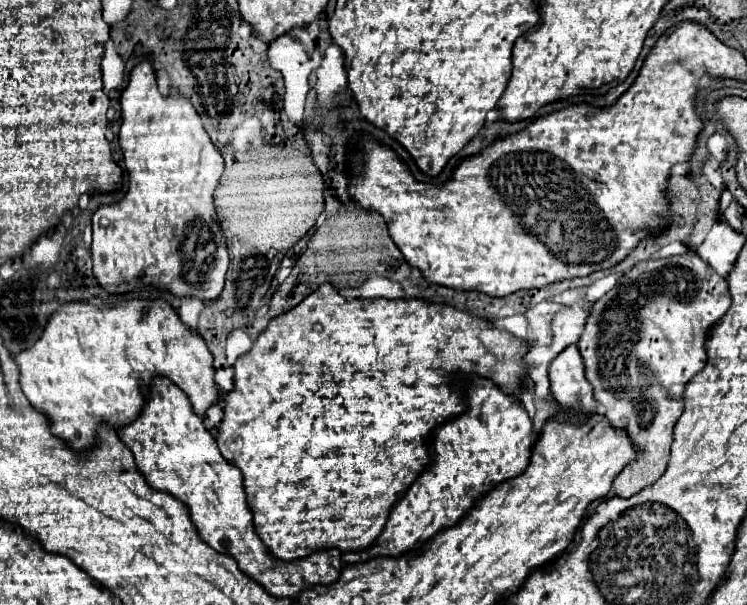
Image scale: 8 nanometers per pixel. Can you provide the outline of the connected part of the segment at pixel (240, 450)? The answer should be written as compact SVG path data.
M330 283L320 285L294 309L274 317L268 323L268 327L260 333L260 337L254 341L252 349L236 359L232 367L234 389L224 395L226 401L224 419L220 421L220 427L216 431L216 441L222 457L228 463L236 465L244 475L244 491L248 507L254 515L254 529L262 539L262 543L268 547L268 551L282 561L294 561L300 557L308 557L310 553L320 549L336 547L344 553L344 551L360 551L372 545L380 535L392 505L406 493L406 489L430 463L428 455L430 433L444 421L464 411L464 403L460 397L462 395L460 385L464 383L464 379L468 379L474 371L482 375L486 373L486 377L498 383L504 391L516 393L516 387L520 385L522 377L528 371L528 367L522 361L522 355L526 351L528 347L522 339L514 337L512 333L494 329L484 319L478 319L466 311L458 311L450 305L428 303L422 299L384 299L384 297L346 301L344 297L338 295L338 291Z

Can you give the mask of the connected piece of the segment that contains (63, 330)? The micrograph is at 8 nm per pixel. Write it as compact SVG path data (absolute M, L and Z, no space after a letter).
M124 299L124 301L118 301L114 307L108 307L108 305L104 305L104 307L94 307L94 305L88 303L88 301L68 301L68 303L60 303L58 311L50 315L50 319L48 319L48 323L46 323L46 327L44 327L40 339L38 339L32 347L20 351L20 355L14 355L14 361L16 361L18 369L20 369L20 385L22 385L24 395L28 397L28 401L30 401L38 411L42 411L44 415L48 415L48 419L52 421L52 433L58 435L58 437L62 437L64 441L68 441L76 451L82 451L84 447L90 447L90 445L96 441L96 427L98 427L100 421L106 421L106 423L112 425L112 427L126 425L126 423L134 421L134 419L138 417L142 405L144 405L144 399L146 399L146 395L148 395L148 385L150 385L150 381L152 381L154 375L164 375L164 377L168 377L174 385L178 385L178 387L188 395L194 413L198 413L200 417L204 417L206 409L218 401L218 387L216 387L216 383L214 383L212 353L210 353L210 349L206 347L204 337L202 337L198 331L192 331L190 327L184 327L184 323L182 323L182 319L178 317L176 309L174 309L168 301L164 301L164 299Z

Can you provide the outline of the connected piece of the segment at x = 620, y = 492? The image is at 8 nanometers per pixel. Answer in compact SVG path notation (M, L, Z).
M676 255L638 263L620 277L612 291L594 303L586 329L578 341L586 365L586 379L594 387L594 399L606 407L604 415L610 423L620 429L628 427L632 441L642 449L642 455L628 463L614 479L614 495L632 497L664 475L670 457L672 429L684 409L684 385L704 369L704 341L708 337L708 329L728 311L730 301L724 277L716 275L716 271L712 271L712 267L708 267L698 255Z

